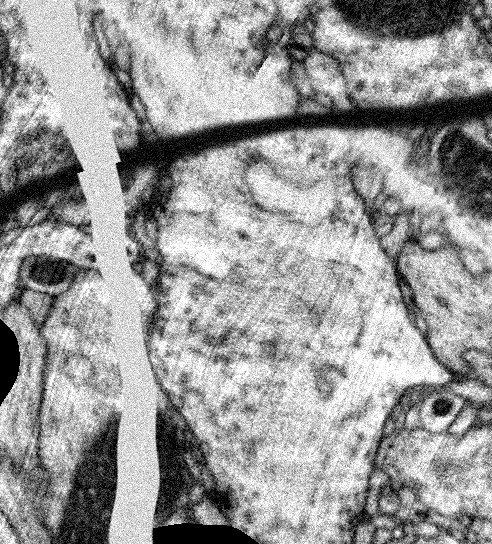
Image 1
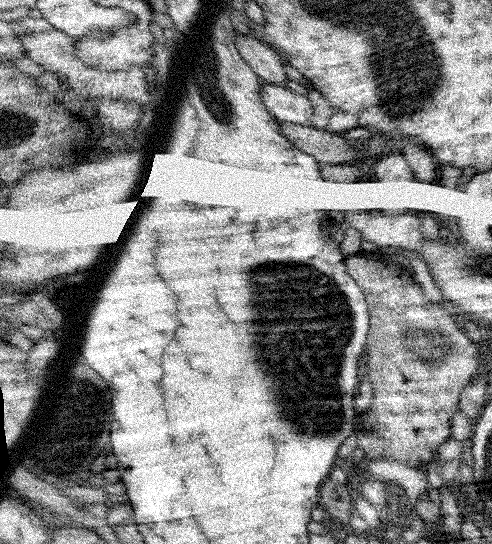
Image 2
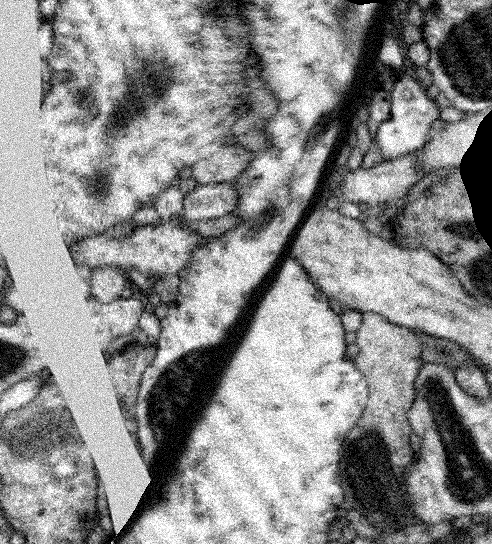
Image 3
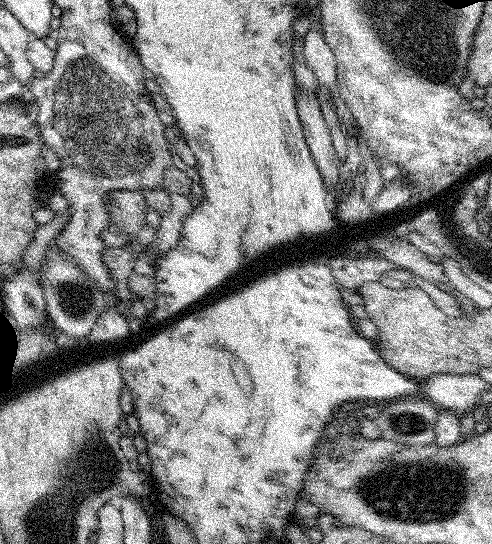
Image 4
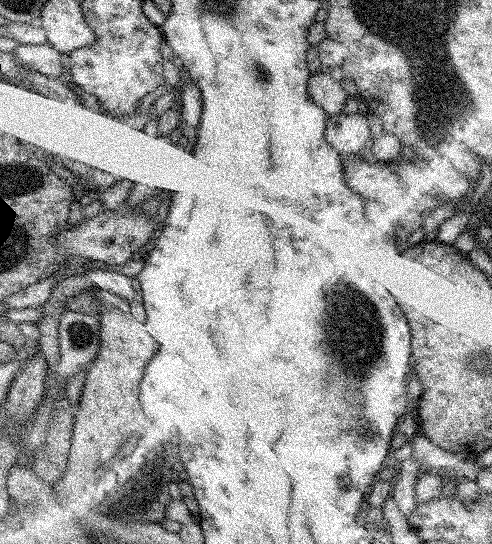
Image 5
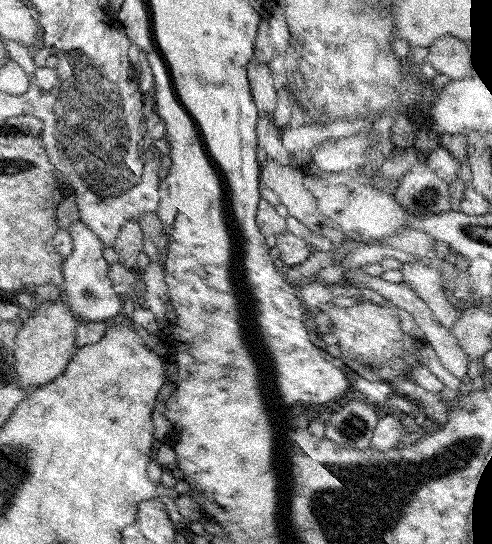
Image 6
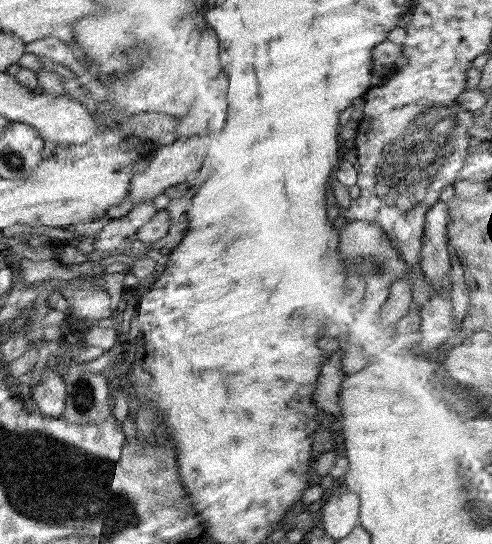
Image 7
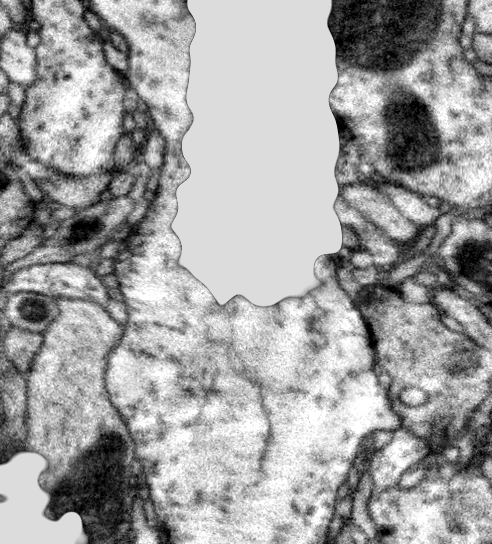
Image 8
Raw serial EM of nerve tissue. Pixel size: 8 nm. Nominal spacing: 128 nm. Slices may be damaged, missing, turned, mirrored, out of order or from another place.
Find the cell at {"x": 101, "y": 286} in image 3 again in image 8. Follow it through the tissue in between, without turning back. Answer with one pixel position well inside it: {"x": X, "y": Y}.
{"x": 367, "y": 201}

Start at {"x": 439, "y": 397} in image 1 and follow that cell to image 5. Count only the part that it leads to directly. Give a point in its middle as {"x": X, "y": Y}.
{"x": 406, "y": 488}

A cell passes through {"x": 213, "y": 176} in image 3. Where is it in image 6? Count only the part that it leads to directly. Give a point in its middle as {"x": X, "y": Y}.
{"x": 263, "y": 89}

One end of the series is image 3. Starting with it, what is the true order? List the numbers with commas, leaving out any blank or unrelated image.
3, 2, 5, 8, 1, 4, 6, 7

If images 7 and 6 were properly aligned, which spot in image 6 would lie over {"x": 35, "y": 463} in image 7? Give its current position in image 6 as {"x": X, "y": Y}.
{"x": 391, "y": 480}

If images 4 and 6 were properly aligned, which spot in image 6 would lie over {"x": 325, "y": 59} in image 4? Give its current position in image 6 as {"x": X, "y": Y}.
{"x": 283, "y": 48}

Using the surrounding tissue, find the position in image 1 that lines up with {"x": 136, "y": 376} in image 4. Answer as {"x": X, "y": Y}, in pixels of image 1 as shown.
{"x": 182, "y": 383}

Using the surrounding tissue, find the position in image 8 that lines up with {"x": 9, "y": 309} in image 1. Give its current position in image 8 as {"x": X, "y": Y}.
{"x": 0, "y": 341}

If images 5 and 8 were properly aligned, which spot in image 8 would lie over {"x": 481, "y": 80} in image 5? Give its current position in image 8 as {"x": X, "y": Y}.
{"x": 446, "y": 101}

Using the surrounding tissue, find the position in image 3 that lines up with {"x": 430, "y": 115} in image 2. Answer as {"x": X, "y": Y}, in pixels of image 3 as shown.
{"x": 79, "y": 223}

